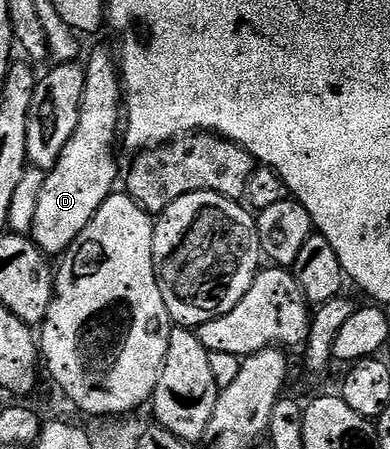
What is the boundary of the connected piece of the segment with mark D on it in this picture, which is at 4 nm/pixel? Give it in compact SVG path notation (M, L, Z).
M96 50L89 56L84 66L84 91L78 116L78 128L74 128L74 136L66 140L66 148L54 164L52 170L44 174L44 183L38 192L38 206L34 208L34 220L30 237L39 250L45 255L63 255L68 245L86 228L86 224L102 208L102 204L117 189L116 158L112 155L112 145L118 142L118 127L122 122L122 83L117 59L108 50Z

